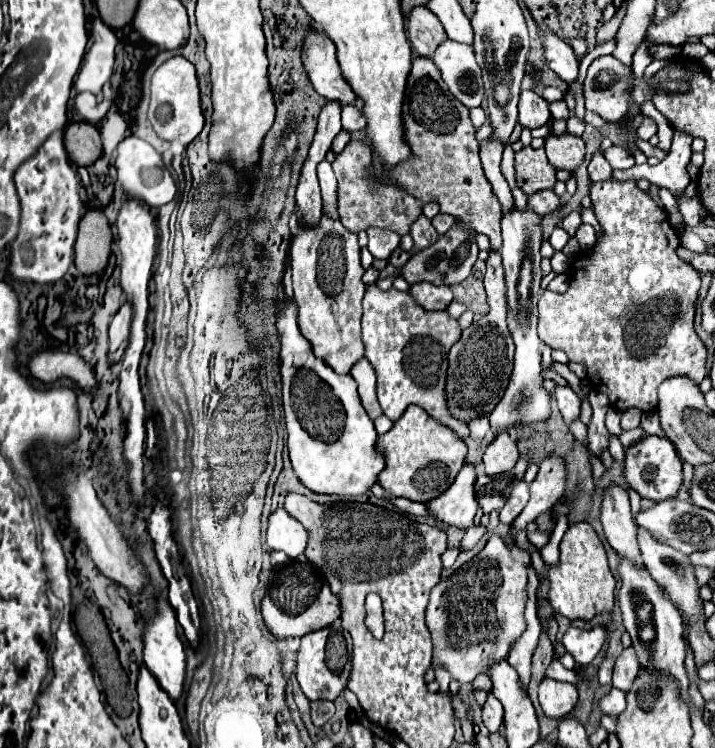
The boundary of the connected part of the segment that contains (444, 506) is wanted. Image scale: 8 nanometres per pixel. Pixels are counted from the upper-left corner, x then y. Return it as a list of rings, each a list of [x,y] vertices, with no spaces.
[[[465,464],[457,474],[455,482],[451,484],[451,488],[427,504],[431,514],[443,520],[445,524],[451,524],[457,528],[473,526],[473,516],[479,508],[475,490],[473,490],[475,478],[477,478],[475,466]]]

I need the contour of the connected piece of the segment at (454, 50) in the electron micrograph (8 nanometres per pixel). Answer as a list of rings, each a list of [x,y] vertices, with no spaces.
[[[445,40],[437,48],[433,62],[441,70],[443,80],[449,86],[449,92],[459,102],[463,102],[467,108],[481,106],[485,92],[481,80],[481,68],[475,62],[475,54],[469,44]]]

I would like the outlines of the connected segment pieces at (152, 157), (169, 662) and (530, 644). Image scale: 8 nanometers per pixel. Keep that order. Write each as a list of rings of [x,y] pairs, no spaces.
[[[129,136],[119,144],[117,150],[119,150],[119,156],[117,156],[115,168],[117,168],[117,174],[119,174],[119,184],[123,186],[123,190],[129,196],[141,200],[145,206],[149,206],[153,210],[161,208],[163,204],[167,204],[175,198],[177,188],[175,188],[173,176],[165,168],[161,154],[151,144],[147,144],[145,140],[141,140],[137,136]]]
[[[157,598],[157,614],[145,626],[143,640],[145,640],[147,670],[155,676],[155,680],[169,694],[171,700],[179,700],[183,694],[183,684],[185,684],[185,650],[183,650],[181,640],[177,638],[177,620],[175,620],[173,608],[163,598]]]
[[[529,568],[529,600],[527,600],[527,608],[525,608],[525,618],[527,618],[527,630],[523,632],[523,636],[519,638],[519,642],[511,648],[507,662],[519,672],[523,684],[527,686],[529,682],[529,666],[531,666],[531,656],[533,650],[537,646],[537,638],[541,634],[541,624],[537,620],[537,610],[535,610],[535,592],[537,592],[539,580],[533,568]]]

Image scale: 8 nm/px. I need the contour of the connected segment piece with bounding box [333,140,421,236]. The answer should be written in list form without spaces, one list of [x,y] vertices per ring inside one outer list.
[[[351,140],[345,150],[341,154],[337,154],[335,162],[333,162],[333,170],[337,176],[337,202],[339,202],[339,216],[341,216],[341,224],[357,234],[361,230],[367,230],[371,226],[379,226],[379,228],[387,228],[397,232],[399,236],[409,234],[411,224],[419,218],[421,214],[421,204],[409,196],[407,192],[395,188],[395,186],[381,186],[375,184],[373,180],[369,182],[369,176],[365,176],[365,168],[373,162],[371,150],[361,142],[361,140]]]

